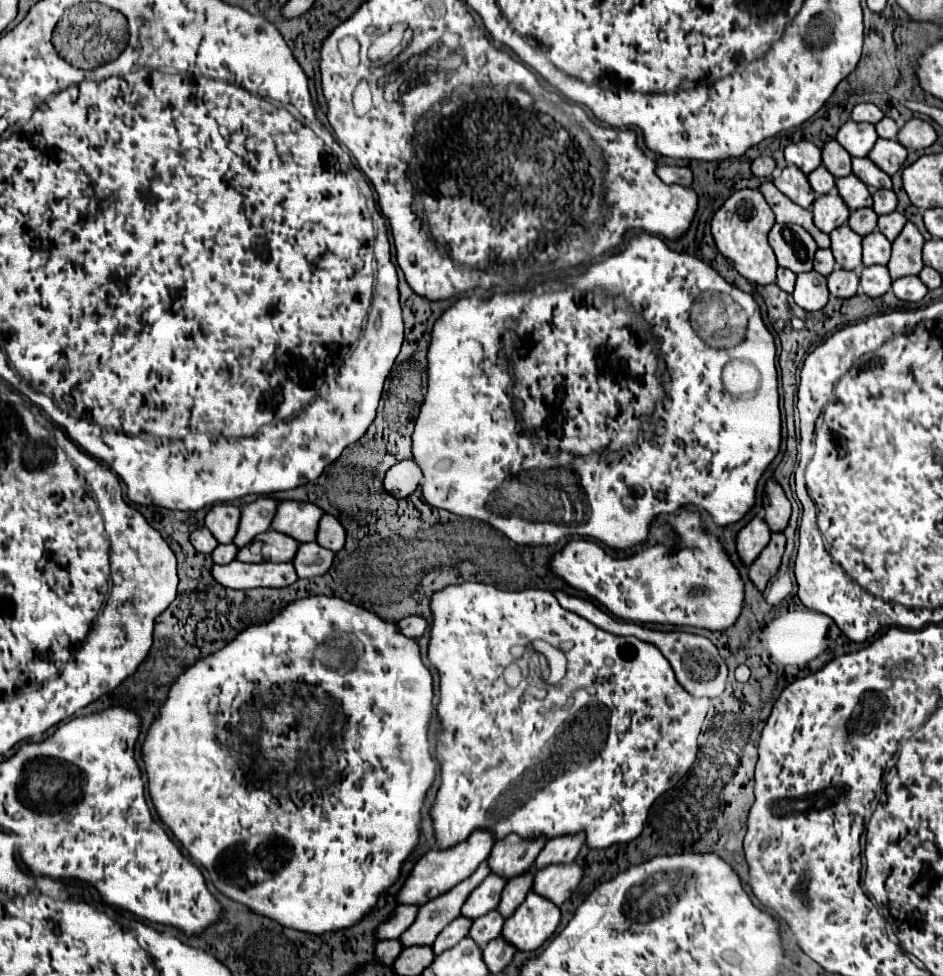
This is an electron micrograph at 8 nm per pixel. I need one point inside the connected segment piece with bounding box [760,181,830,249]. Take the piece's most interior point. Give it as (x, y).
(786, 212)

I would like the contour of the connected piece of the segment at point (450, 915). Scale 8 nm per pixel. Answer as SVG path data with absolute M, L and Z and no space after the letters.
M484 861L474 871L474 875L470 875L468 879L464 879L462 883L458 883L446 895L440 895L436 901L432 899L430 903L422 905L418 909L418 915L416 915L414 923L400 935L402 947L406 949L406 947L412 947L412 945L432 945L434 939L438 937L438 933L448 923L452 923L456 917L460 917L460 909L462 909L464 901L468 899L468 895L488 875L490 875L490 869L486 867L486 861Z

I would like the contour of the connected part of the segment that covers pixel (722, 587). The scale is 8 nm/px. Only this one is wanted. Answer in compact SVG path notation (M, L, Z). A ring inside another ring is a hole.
M682 511L674 519L674 529L680 537L676 549L666 545L644 547L628 559L612 559L600 545L584 539L572 541L554 555L552 571L574 589L598 599L620 619L634 623L692 625L710 631L728 629L738 619L744 603L744 585L736 567L730 563L718 539L702 529L696 513Z

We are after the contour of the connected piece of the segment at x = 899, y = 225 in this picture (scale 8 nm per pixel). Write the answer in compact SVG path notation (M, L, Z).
M894 211L892 215L884 215L884 217L878 217L878 229L880 233L888 239L888 241L894 241L896 235L904 229L906 225L906 217L898 211Z

